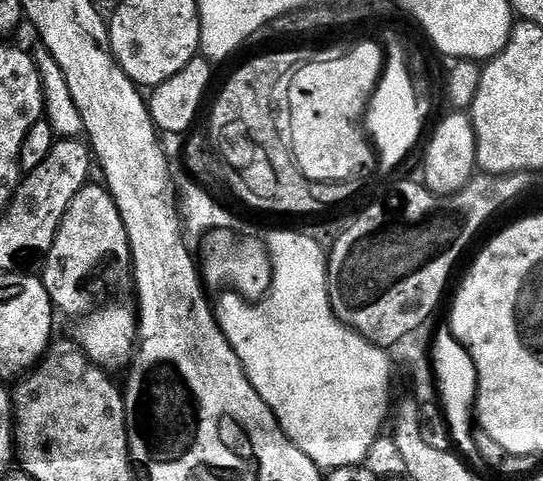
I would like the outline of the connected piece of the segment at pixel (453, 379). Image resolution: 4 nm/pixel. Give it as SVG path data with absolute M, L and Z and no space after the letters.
M442 328L442 331L439 332L438 330L433 335L433 352L435 374L433 374L433 377L436 379L436 390L440 398L442 394L442 403L440 403L440 406L444 411L446 424L450 428L453 445L455 447L459 446L457 449L467 463L481 463L480 448L476 448L476 440L474 439L474 431L476 429L476 399L478 397L478 373L474 367L474 362L470 358L470 353L458 343L458 337L449 328Z

